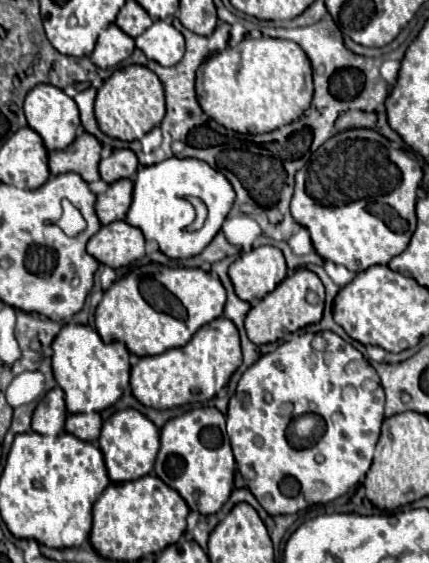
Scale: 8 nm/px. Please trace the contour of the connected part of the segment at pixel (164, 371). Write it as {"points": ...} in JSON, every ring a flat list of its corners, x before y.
{"points":[[218,317,196,331,196,335,178,349,168,349,160,355,142,357,130,373,130,387,134,397,154,409,172,409,188,403,210,401,232,377,232,373,242,365,240,337,236,325]]}

